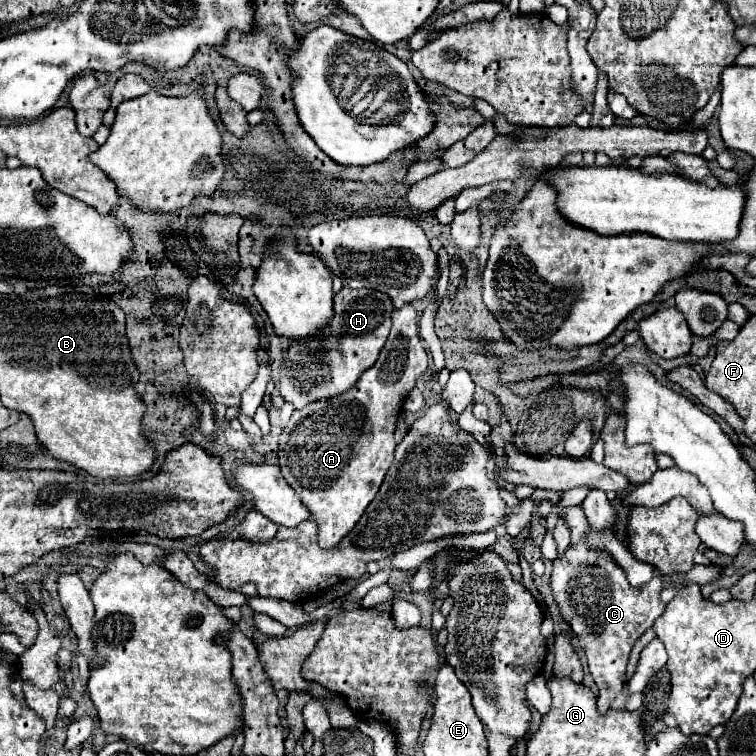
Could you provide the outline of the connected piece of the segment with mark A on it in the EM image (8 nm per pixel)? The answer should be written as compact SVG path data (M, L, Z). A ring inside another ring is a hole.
M404 305L396 309L392 323L390 337L376 365L366 369L352 389L312 401L294 411L280 433L278 459L282 475L318 521L322 549L338 545L378 493L394 461L394 429L402 403L428 367L428 355L418 337L418 315L414 307Z

